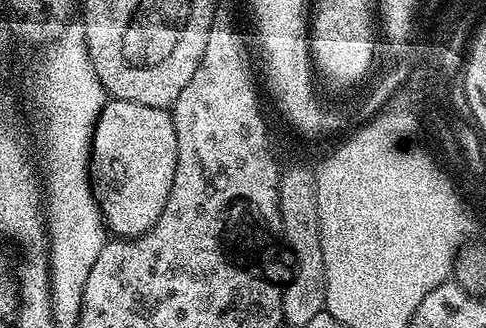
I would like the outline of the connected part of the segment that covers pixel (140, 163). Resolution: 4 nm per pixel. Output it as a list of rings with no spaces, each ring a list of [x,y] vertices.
[[[115,99],[105,104],[92,132],[91,174],[109,234],[131,239],[150,231],[166,207],[177,167],[178,135],[169,110]]]

